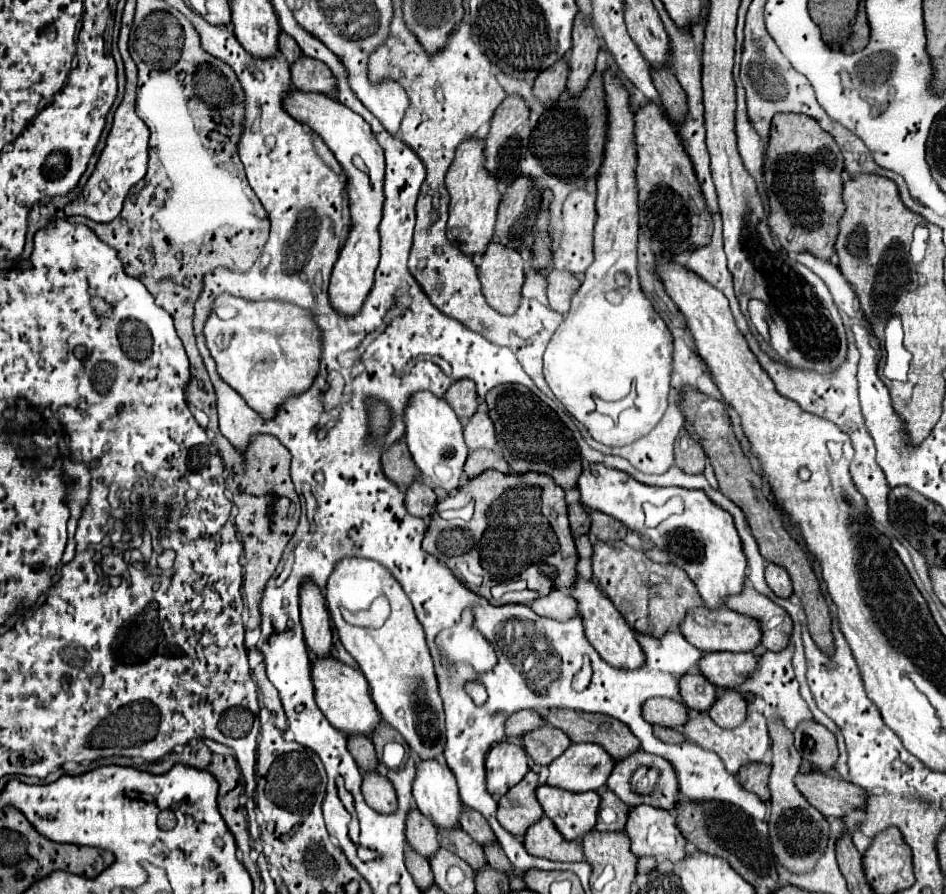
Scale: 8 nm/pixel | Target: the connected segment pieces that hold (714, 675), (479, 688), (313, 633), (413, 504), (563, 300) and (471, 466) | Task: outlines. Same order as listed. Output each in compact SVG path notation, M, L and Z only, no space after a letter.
M703 653L699 671L717 687L737 687L755 671L757 657L753 653Z
M477 681L467 683L467 693L471 695L471 699L473 699L477 705L483 705L483 701L487 699L487 691L485 691L483 685L479 685Z
M303 581L303 587L299 591L299 611L301 611L301 623L305 633L307 647L319 655L325 657L331 653L331 619L329 611L325 607L325 597L319 593L321 589L311 581Z
M413 481L405 491L405 507L415 517L429 517L435 501L437 501L437 497L435 497L433 489L419 481Z
M553 269L549 275L547 275L547 297L549 297L549 305L553 311L557 313L567 313L569 311L569 303L571 303L571 297L575 295L575 291L579 289L579 279L573 275L573 273L567 273L567 271L557 271Z
M475 449L469 453L463 471L467 477L477 477L479 473L487 469L497 469L501 473L509 473L509 465L503 461L503 455L499 449Z

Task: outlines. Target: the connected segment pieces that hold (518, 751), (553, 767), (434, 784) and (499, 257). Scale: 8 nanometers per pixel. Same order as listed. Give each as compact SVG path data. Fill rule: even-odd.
M497 743L487 755L487 791L491 795L505 795L529 771L529 759L523 747L513 743Z
M571 743L549 765L547 783L567 791L597 791L605 785L615 761L595 743Z
M425 759L417 763L413 799L421 813L425 813L425 817L429 817L439 829L451 829L459 823L463 805L455 777L443 761Z
M491 243L483 255L479 281L483 285L485 301L501 315L513 315L521 301L521 287L525 281L525 263L515 249Z

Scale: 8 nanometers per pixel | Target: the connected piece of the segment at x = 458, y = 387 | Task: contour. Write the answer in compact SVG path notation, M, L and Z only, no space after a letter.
M459 379L457 383L453 383L443 399L453 407L463 425L477 411L477 391L471 379Z

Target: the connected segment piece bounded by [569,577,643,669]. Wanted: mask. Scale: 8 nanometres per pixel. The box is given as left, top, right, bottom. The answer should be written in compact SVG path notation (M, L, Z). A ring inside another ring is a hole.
M577 577L569 595L577 601L577 611L583 619L585 637L591 641L591 645L595 647L595 651L601 655L603 661L619 669L637 669L639 665L643 665L643 649L639 647L633 629L625 623L621 613L615 609L615 605L607 599L607 595L595 581Z

